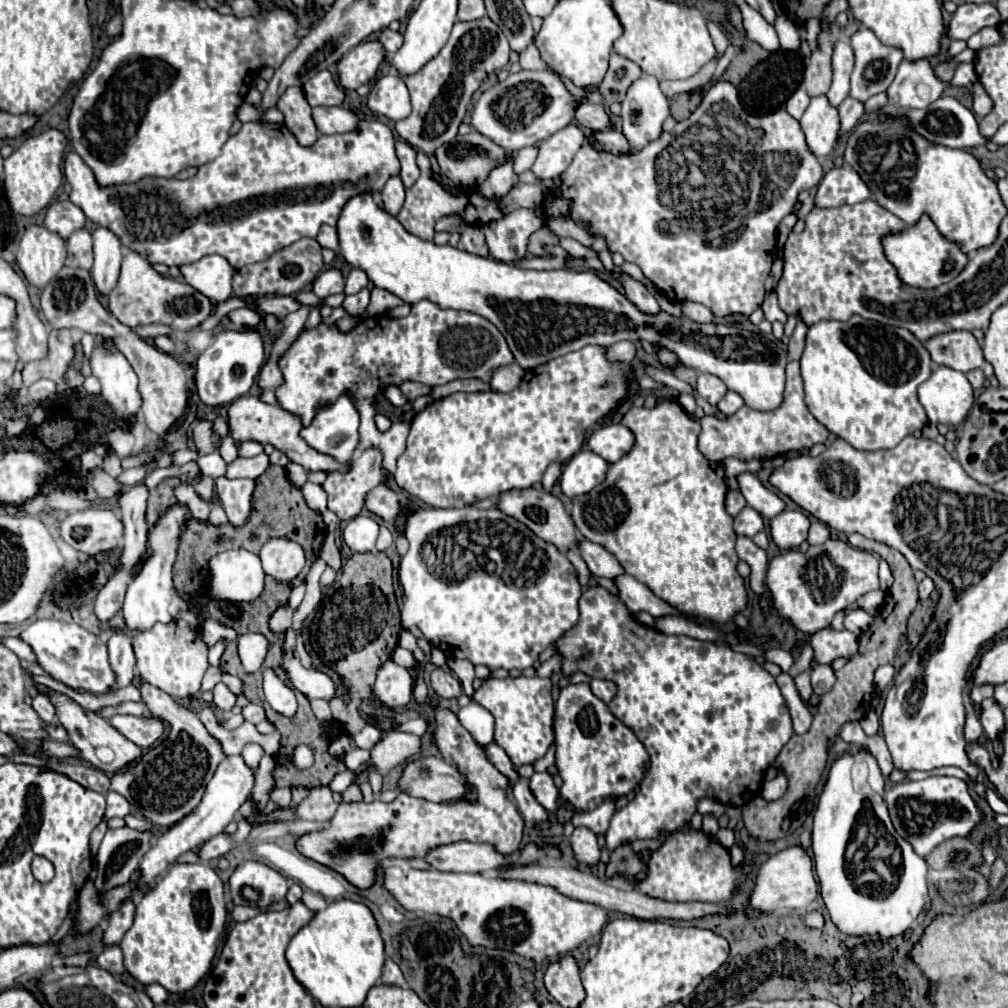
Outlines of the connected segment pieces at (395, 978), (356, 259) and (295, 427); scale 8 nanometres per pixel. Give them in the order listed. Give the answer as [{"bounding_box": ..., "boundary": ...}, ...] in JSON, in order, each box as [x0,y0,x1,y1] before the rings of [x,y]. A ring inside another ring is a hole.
[{"bounding_box":[382,959,406,987],"boundary":[[[386,959],[386,961],[384,961],[384,969],[382,969],[382,983],[386,983],[386,985],[406,987],[404,975],[402,975],[400,967],[398,967],[392,959]]]},{"bounding_box":[338,191,786,411],"boundary":[[[372,191],[360,193],[348,199],[338,219],[338,237],[340,237],[342,257],[352,267],[362,269],[376,287],[398,295],[410,305],[422,299],[430,299],[438,303],[442,309],[450,307],[458,311],[470,311],[492,321],[508,341],[508,347],[522,369],[534,369],[536,365],[548,363],[552,357],[562,357],[566,353],[582,349],[584,345],[610,347],[618,341],[632,341],[632,343],[656,341],[656,345],[664,345],[664,349],[672,349],[672,353],[676,353],[680,363],[694,367],[700,373],[712,373],[720,377],[726,383],[726,387],[742,395],[744,403],[752,409],[768,411],[768,409],[776,409],[782,403],[786,351],[778,343],[754,331],[738,329],[724,323],[696,323],[686,315],[676,317],[666,311],[660,311],[654,315],[640,313],[640,309],[636,309],[632,301],[628,301],[620,291],[608,285],[594,271],[574,271],[574,269],[532,271],[532,269],[516,267],[512,263],[496,261],[492,257],[478,257],[450,245],[438,247],[432,241],[424,241],[410,235],[396,217],[392,217],[390,213],[386,213],[374,203]]]},{"bounding_box":[228,395,346,473],"boundary":[[[244,395],[244,397],[238,397],[236,401],[232,401],[230,407],[228,407],[228,425],[230,425],[230,435],[232,435],[232,439],[236,443],[256,441],[256,443],[262,443],[262,445],[272,445],[274,449],[286,453],[290,461],[302,465],[306,471],[326,471],[326,473],[332,473],[332,471],[344,471],[346,469],[346,465],[334,461],[332,457],[314,451],[300,437],[302,425],[300,425],[300,419],[298,417],[286,413],[278,405],[262,403],[258,397]]]}]

